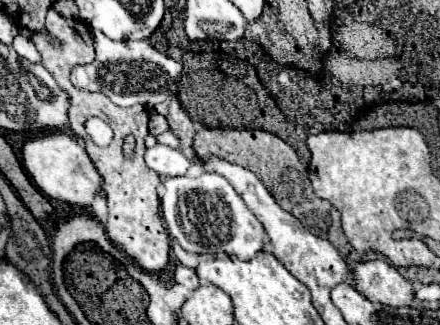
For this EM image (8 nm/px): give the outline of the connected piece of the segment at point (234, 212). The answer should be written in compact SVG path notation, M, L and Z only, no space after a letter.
M202 172L198 176L178 176L164 182L160 196L162 218L172 238L192 254L230 254L242 260L254 258L264 250L266 230L262 222L252 214L244 200L236 194L230 182L214 172Z

